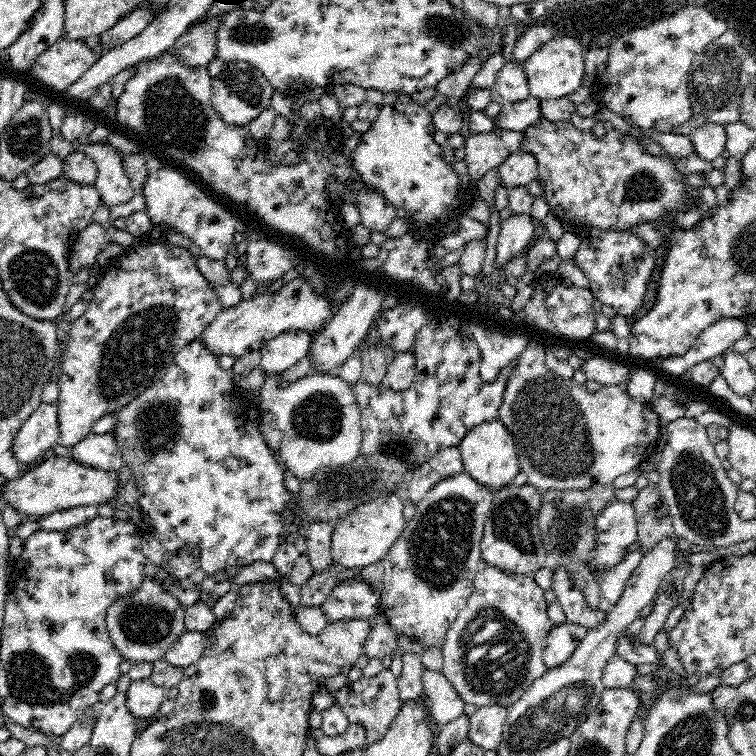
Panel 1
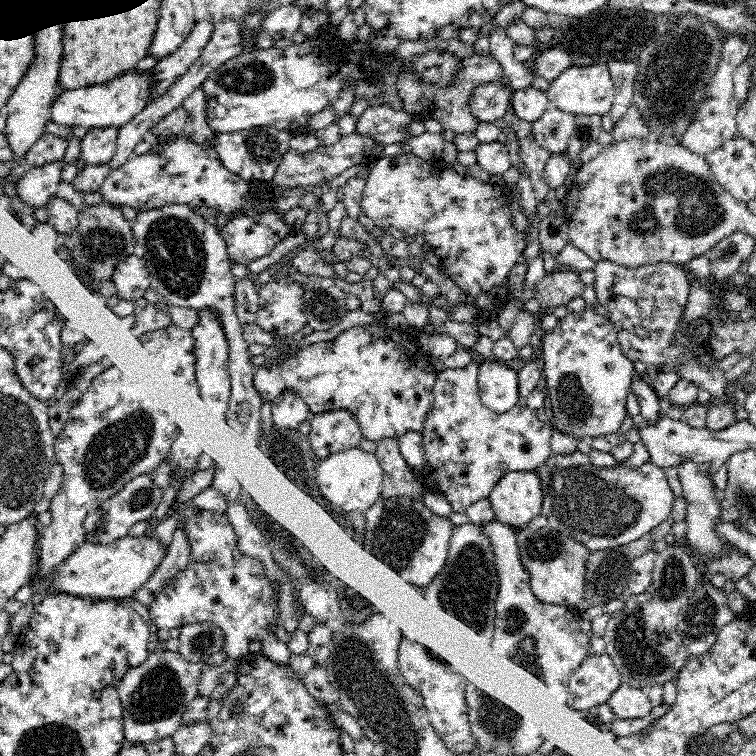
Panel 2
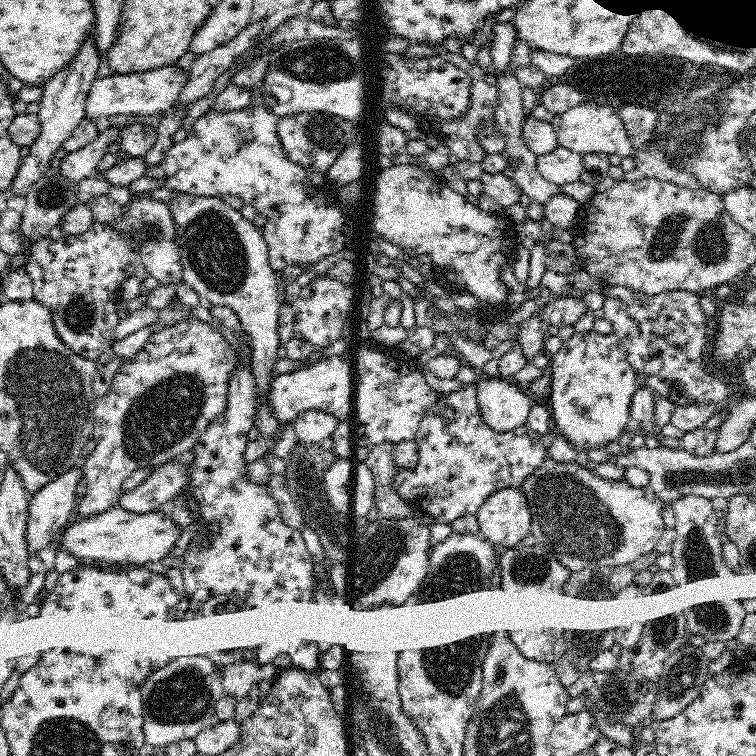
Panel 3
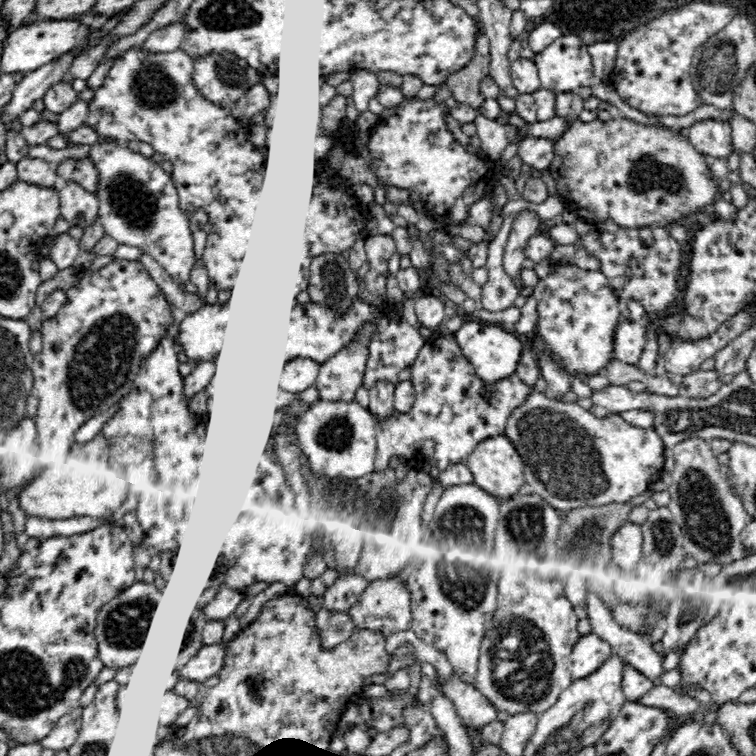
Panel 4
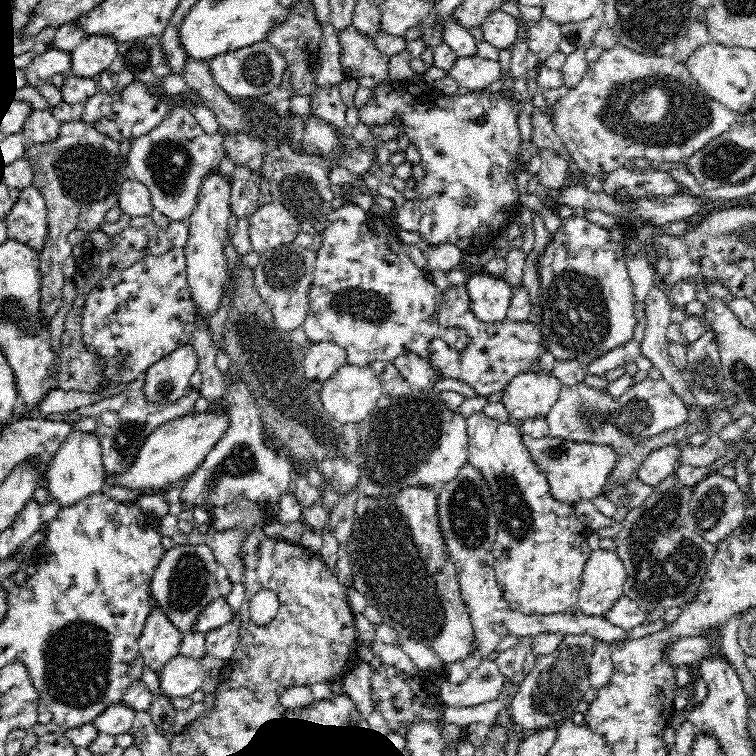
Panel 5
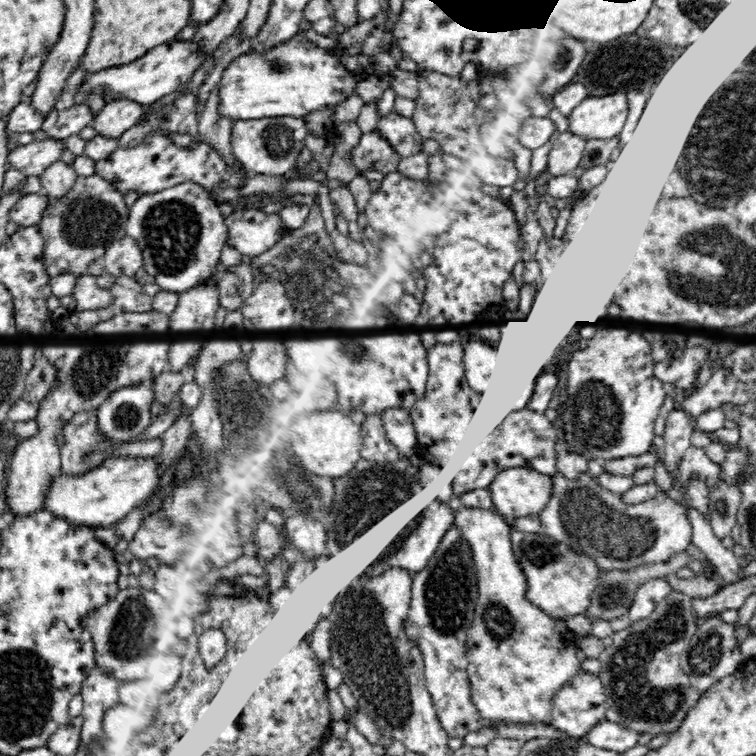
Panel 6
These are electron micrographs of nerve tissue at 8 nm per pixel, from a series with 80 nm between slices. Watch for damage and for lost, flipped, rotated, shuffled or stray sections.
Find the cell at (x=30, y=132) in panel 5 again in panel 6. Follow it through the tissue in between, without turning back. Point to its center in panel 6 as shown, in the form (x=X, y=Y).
(x=58, y=179)

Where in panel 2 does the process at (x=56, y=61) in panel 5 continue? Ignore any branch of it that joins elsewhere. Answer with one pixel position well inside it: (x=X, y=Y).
(x=50, y=149)

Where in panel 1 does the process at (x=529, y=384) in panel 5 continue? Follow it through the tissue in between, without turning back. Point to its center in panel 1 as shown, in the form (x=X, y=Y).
(x=487, y=452)

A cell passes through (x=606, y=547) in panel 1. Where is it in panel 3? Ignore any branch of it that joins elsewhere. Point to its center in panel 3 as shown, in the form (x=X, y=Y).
(x=630, y=628)

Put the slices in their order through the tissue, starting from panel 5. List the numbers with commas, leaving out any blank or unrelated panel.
5, 6, 2, 3, 4, 1

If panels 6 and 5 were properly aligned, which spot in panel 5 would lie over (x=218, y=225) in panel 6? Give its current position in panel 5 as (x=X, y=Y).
(x=213, y=152)

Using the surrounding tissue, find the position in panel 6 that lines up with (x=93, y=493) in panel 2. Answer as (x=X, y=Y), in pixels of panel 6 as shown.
(x=75, y=407)

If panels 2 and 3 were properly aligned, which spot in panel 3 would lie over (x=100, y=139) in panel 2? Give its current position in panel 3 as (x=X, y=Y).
(x=140, y=128)

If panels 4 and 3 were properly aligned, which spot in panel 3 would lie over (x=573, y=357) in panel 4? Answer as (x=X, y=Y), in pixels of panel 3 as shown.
(x=585, y=415)

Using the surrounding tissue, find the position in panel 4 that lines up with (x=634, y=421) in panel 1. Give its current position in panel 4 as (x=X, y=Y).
(x=641, y=442)

